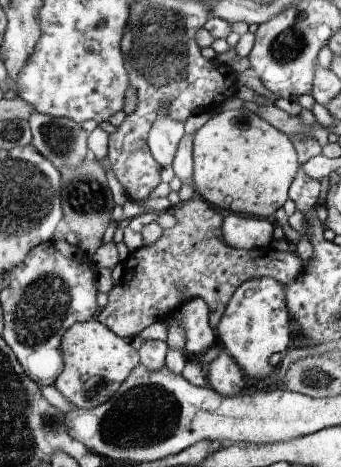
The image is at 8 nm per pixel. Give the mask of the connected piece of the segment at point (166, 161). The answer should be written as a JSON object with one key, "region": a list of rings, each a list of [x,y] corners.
{"region":[[[171,116],[157,117],[151,126],[147,136],[147,145],[151,150],[153,159],[163,164],[163,167],[171,166],[177,148],[185,131],[184,123],[174,121]]]}

